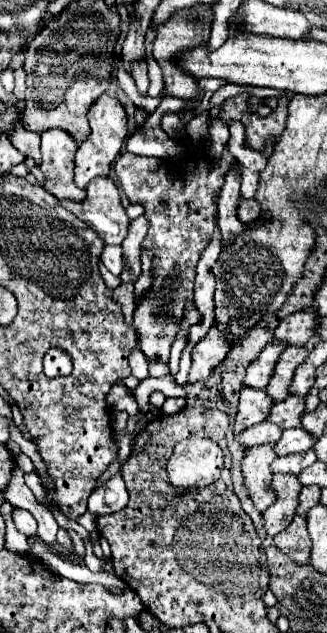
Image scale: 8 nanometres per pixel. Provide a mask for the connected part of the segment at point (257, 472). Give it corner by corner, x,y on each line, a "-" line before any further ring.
271,444
249,448
243,458
243,478
249,490
249,496
259,512
269,508
275,502
275,490
271,488
273,472
271,462
275,460
275,450

